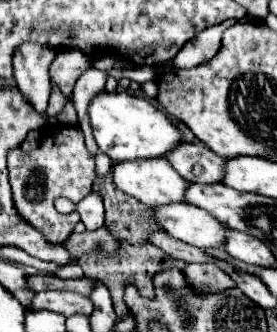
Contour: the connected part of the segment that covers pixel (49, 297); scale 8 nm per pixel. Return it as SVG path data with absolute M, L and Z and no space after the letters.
M38 292L34 298L34 304L30 304L30 308L34 310L50 310L50 312L58 312L64 316L72 316L72 314L86 314L90 316L92 312L92 302L86 296L78 296L74 292Z

